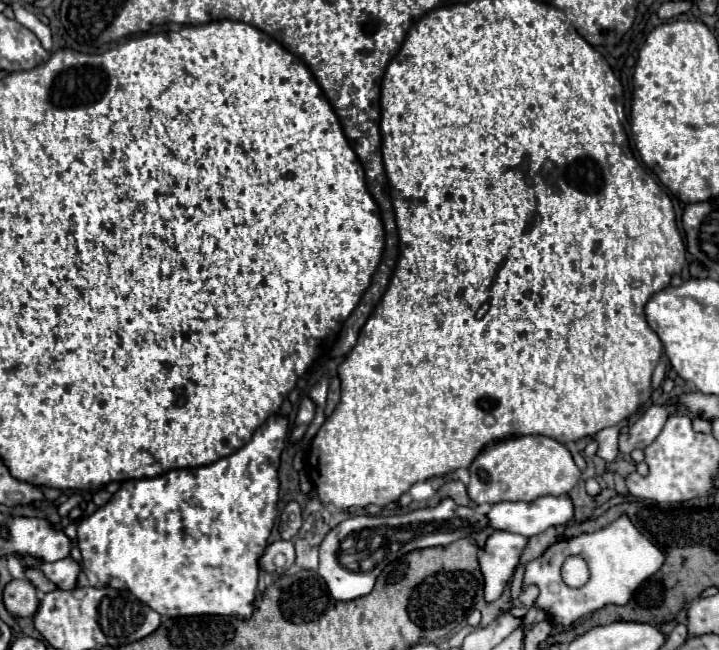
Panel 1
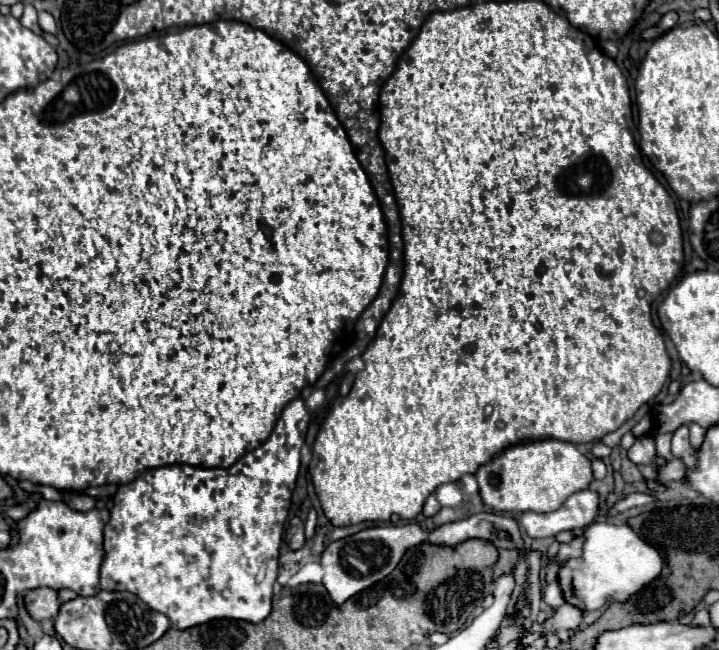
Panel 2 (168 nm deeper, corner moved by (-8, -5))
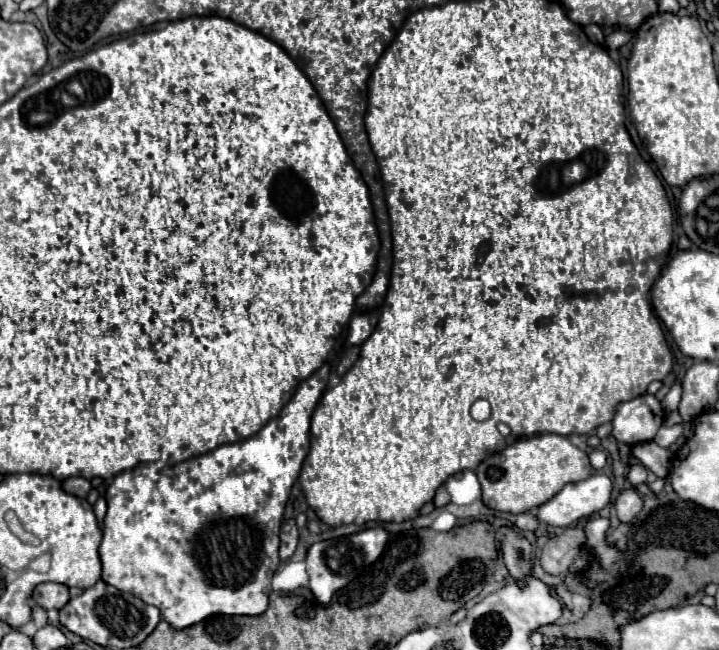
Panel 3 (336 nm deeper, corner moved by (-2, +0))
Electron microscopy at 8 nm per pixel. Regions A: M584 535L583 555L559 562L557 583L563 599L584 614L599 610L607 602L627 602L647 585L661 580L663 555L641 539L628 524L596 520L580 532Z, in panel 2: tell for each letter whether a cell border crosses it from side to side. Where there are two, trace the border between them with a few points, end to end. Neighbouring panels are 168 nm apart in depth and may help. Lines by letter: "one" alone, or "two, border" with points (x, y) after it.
A: one

